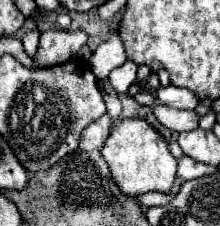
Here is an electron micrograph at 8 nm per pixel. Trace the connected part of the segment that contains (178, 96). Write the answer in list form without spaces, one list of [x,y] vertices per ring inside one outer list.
[[[171,84],[167,88],[159,88],[157,98],[161,100],[161,104],[177,110],[193,110],[199,104],[199,98],[193,92],[185,88],[175,88]]]

